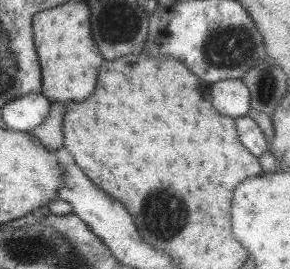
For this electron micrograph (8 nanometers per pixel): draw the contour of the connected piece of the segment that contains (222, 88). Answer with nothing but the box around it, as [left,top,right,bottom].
[211,79,251,118]

